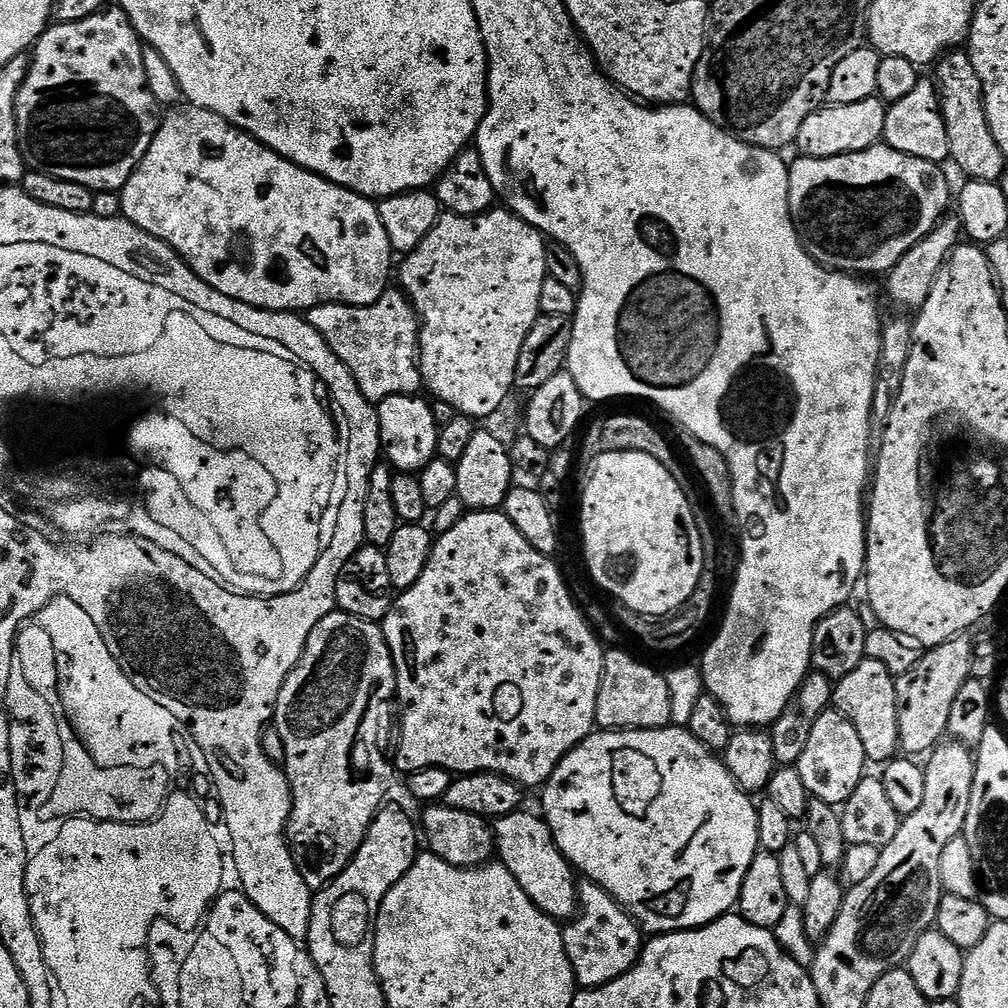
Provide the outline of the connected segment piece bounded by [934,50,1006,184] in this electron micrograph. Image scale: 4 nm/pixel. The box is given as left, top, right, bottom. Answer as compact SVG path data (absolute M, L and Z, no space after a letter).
M949 50L935 65L934 83L940 93L940 108L944 111L946 134L950 142L948 155L951 163L956 163L968 180L981 180L995 184L1006 171L1006 157L994 142L994 134L988 125L988 115L984 109L984 87L974 70L974 62L967 51Z

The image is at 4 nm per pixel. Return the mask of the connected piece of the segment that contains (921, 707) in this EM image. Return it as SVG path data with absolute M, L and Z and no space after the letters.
M961 634L942 642L937 648L927 649L910 674L895 677L901 753L912 758L923 757L948 736L950 709L958 698L958 690L962 690L962 686L966 686L966 682L972 679L970 662L974 640L970 637Z

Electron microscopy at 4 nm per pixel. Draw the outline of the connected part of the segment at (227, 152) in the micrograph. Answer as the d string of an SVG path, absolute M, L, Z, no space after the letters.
M180 106L169 112L172 113L165 120L163 117L159 121L154 142L150 150L146 150L146 158L142 158L142 162L120 192L120 201L124 207L123 219L170 245L184 259L191 272L198 274L198 278L202 278L202 282L206 282L214 290L226 294L226 298L234 298L255 308L264 308L268 312L304 314L309 308L319 304L370 306L378 302L378 298L382 298L384 292L389 291L388 275L391 272L393 275L394 272L394 260L392 264L394 253L390 246L390 238L386 238L386 226L382 226L380 209L369 197L360 196L357 192L343 188L341 184L322 178L317 172L301 168L292 160L278 155L272 148L267 148L261 140L256 140L250 133L236 128L216 112L195 106Z

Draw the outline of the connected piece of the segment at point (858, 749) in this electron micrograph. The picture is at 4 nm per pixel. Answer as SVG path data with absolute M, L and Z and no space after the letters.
M839 710L822 713L818 722L814 722L806 750L802 750L802 758L795 767L802 774L802 782L806 782L809 797L843 806L850 794L858 790L858 782L866 775L866 761L858 730L854 730L854 726Z

